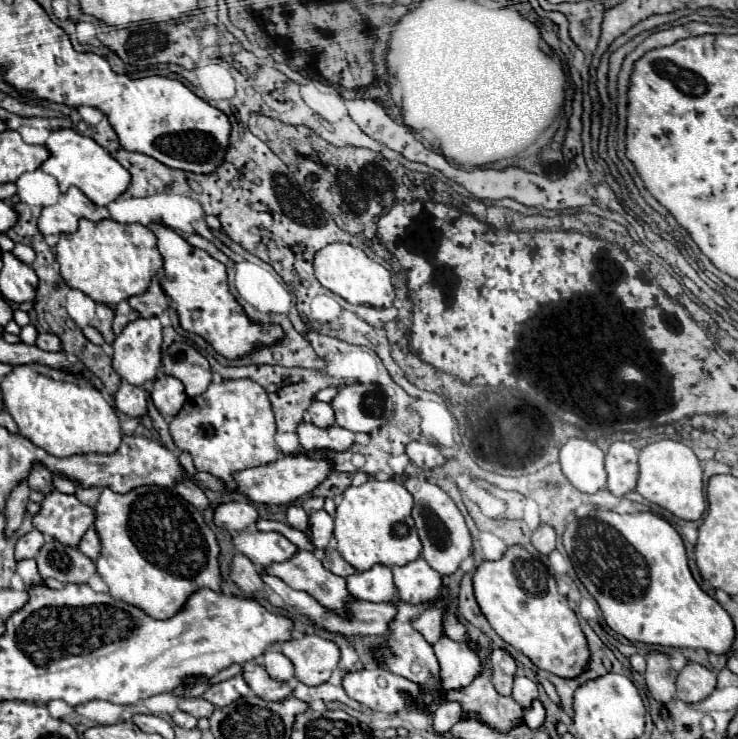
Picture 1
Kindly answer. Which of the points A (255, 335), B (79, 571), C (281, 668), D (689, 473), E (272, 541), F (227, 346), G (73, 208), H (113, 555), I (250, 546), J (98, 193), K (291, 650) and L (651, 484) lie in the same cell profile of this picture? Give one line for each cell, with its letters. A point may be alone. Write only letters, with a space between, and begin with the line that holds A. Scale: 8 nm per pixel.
A F
B
C
D L
E I
G
H
J
K

